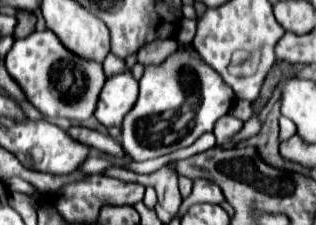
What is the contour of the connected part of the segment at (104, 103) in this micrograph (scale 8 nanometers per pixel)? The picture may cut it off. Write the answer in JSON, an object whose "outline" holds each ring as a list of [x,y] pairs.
{"outline":[[[126,68],[106,80],[94,116],[104,126],[120,126],[122,118],[134,106],[136,98],[138,98],[138,80],[132,76],[130,68]]]}

